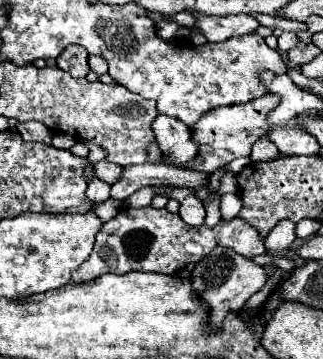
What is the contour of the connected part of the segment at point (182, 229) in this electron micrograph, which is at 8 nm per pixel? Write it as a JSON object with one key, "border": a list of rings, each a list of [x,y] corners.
{"border":[[[127,207],[121,213],[117,213],[117,217],[103,223],[89,259],[79,269],[75,269],[71,277],[75,283],[83,283],[103,273],[123,275],[131,271],[151,271],[151,273],[175,275],[179,269],[185,269],[185,265],[201,261],[215,247],[235,249],[239,255],[249,259],[265,253],[261,235],[255,229],[249,229],[249,225],[245,225],[245,221],[241,221],[239,217],[235,217],[231,223],[219,223],[209,229],[203,225],[189,227],[187,223],[183,223],[179,215],[173,215],[167,209]]]}

